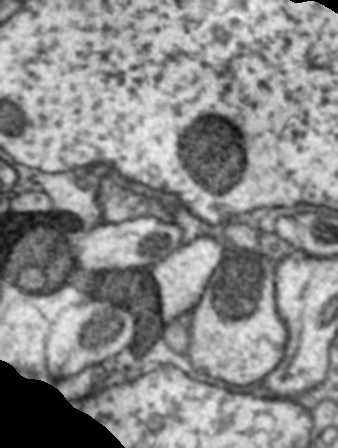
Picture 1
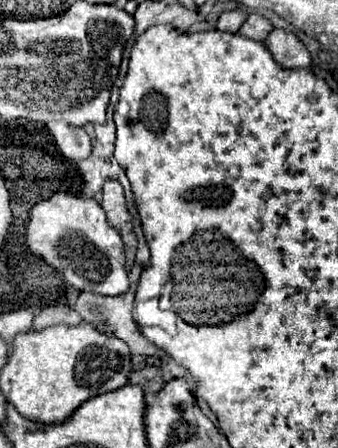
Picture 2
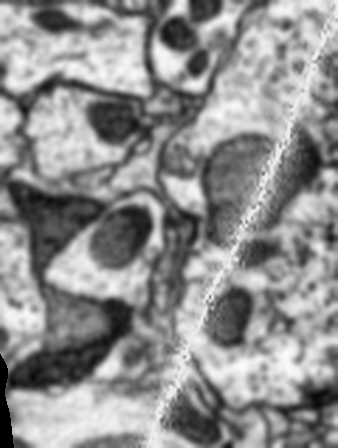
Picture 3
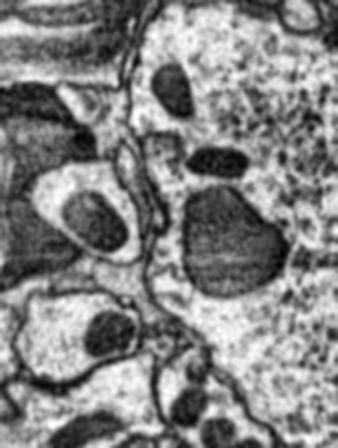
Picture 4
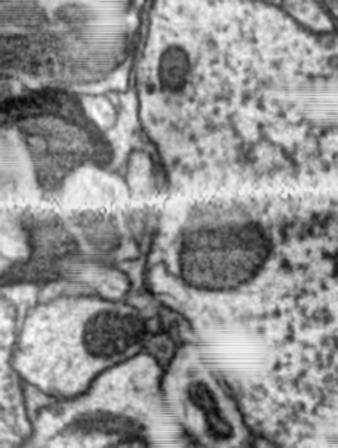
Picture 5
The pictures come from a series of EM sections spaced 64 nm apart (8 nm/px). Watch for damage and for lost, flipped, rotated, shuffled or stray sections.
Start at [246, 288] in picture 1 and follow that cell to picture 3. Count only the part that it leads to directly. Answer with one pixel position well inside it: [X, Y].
[70, 130]

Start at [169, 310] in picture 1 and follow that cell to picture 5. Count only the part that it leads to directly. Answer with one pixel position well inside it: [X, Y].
[108, 283]

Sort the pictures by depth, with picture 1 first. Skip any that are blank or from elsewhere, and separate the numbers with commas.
1, 5, 2, 4, 3

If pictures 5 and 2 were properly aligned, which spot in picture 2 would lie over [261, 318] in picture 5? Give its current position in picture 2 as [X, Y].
[253, 353]

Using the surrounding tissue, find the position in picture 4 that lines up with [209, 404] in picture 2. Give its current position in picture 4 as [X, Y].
[227, 370]

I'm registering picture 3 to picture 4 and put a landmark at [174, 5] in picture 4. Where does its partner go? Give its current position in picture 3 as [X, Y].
[242, 414]

